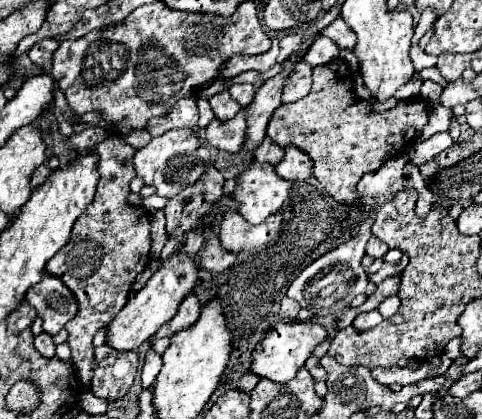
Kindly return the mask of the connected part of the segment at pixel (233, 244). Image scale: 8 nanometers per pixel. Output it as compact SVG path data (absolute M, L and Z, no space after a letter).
M227 211L219 223L221 247L231 253L243 253L269 243L281 229L281 213L269 215L261 225L247 223L237 211Z

